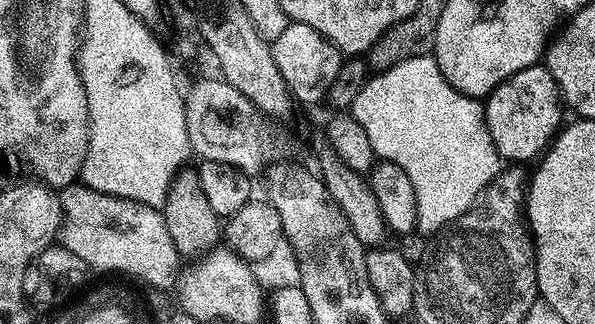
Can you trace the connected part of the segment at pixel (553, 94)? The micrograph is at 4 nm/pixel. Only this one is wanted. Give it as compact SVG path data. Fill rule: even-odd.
M547 66L527 67L498 84L486 97L484 120L490 129L490 137L494 141L496 152L500 155L501 160L511 161L516 165L523 164L523 159L533 158L532 160L535 160L561 130L560 107L562 111L560 90L552 74L548 72Z

